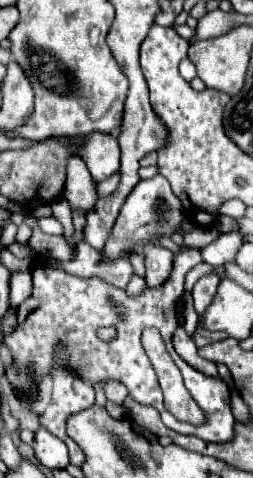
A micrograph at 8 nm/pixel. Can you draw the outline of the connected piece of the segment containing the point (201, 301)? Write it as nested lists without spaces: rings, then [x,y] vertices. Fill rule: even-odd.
[[[211,272],[211,274],[203,276],[203,278],[195,284],[195,288],[193,288],[193,302],[195,302],[195,310],[197,310],[199,318],[203,316],[203,312],[205,312],[207,306],[211,304],[213,296],[215,296],[215,292],[217,292],[219,282],[221,282],[219,274]]]

